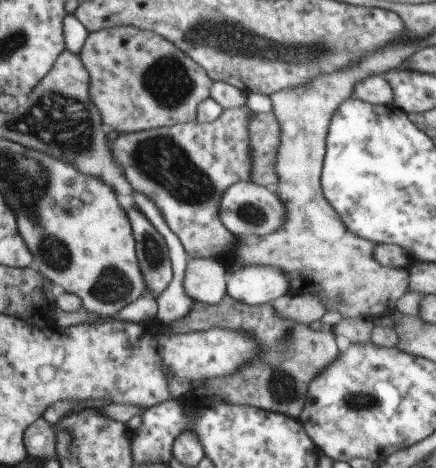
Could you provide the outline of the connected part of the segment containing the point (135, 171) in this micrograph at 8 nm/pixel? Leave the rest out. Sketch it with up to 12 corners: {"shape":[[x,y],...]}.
{"shape":[[249,106],[119,134],[133,190],[189,258],[237,241],[229,186],[253,174]]}

